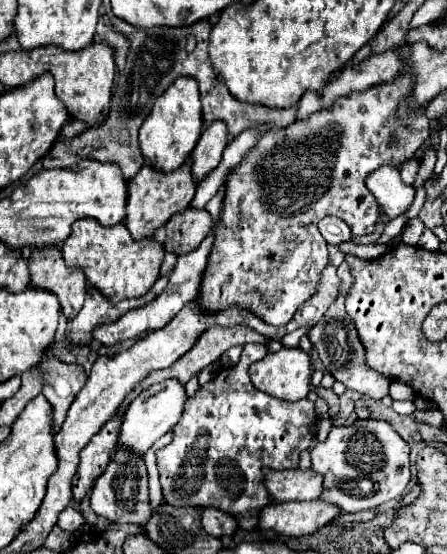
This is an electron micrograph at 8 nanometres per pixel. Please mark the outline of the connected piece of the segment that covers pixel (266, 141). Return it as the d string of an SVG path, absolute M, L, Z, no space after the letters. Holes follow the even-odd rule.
M394 78L394 82L348 94L348 98L336 98L328 110L318 110L286 128L268 130L244 160L232 168L224 182L222 212L214 226L214 244L196 298L202 312L218 314L228 308L242 308L266 324L286 326L296 310L316 294L320 274L324 266L328 266L328 246L318 232L318 222L324 216L340 216L350 226L352 240L374 232L380 220L380 206L376 206L376 198L372 198L372 192L366 188L368 174L378 170L384 162L402 166L412 160L416 150L430 138L426 110L412 114L408 122L396 118L400 94L408 94L408 78ZM392 134L396 136L396 144L388 146L388 136Z

